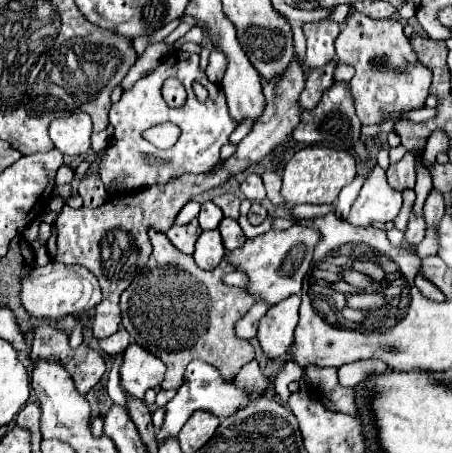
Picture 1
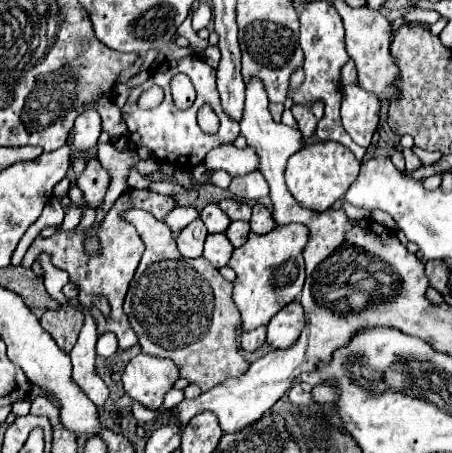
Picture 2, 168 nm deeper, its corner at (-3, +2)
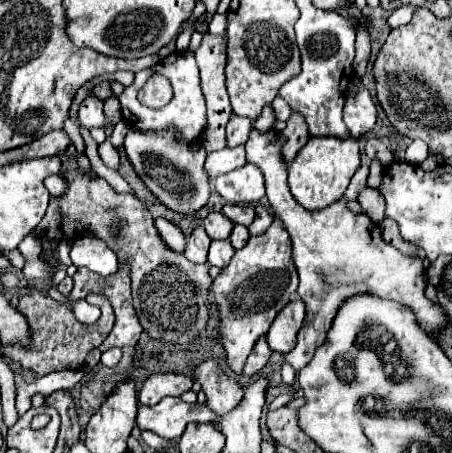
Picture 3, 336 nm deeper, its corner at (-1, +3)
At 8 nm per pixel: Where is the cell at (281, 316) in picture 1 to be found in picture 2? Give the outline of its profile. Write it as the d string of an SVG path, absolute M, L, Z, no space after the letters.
M292 301L292 305L284 305L268 323L268 345L272 349L284 349L288 345L294 345L294 341L300 337L300 331L304 329L304 311L298 301Z

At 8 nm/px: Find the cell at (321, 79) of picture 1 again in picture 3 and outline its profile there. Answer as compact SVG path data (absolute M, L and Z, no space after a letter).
M296 112L288 118L286 122L286 128L282 130L282 134L278 136L284 140L284 146L282 146L282 158L286 164L290 164L296 154L300 152L300 148L308 142L310 134L308 134L308 128L306 128L306 120L302 120L302 116L298 116Z

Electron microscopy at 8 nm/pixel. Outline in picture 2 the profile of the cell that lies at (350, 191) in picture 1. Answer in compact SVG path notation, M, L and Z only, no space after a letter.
M316 1L306 3L304 11L300 13L300 47L304 51L304 73L306 79L300 85L300 89L294 93L294 103L312 103L316 99L322 99L326 109L324 117L318 121L316 137L320 141L336 141L348 147L358 161L364 159L366 149L356 145L350 135L344 131L340 123L340 101L342 101L342 89L340 89L340 67L350 59L344 49L344 27L340 21L340 15L336 13L334 5L328 1Z

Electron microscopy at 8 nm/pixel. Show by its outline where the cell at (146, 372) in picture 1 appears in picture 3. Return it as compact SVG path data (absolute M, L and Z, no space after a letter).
M154 374L150 376L138 394L140 404L144 406L154 406L158 404L164 396L182 396L192 388L192 378L184 374Z

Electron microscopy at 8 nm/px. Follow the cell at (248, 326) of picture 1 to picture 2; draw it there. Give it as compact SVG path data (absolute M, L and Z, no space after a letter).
M258 327L252 331L242 331L242 349L244 351L256 351L266 341L266 327Z

